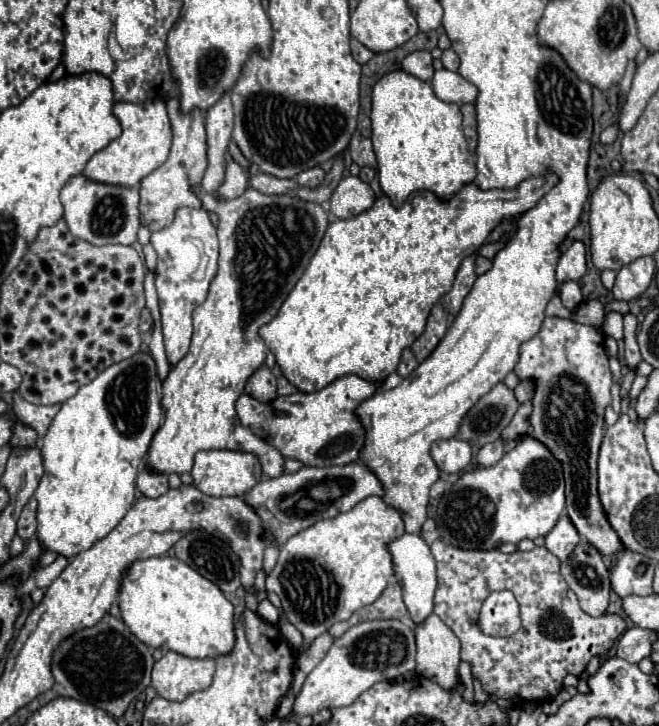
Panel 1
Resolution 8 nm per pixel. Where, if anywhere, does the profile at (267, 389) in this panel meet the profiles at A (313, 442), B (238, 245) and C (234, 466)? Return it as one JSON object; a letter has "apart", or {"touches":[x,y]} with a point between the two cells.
{"A":{"touches":[257,398]},"B":{"touches":[250,376]},"C":"apart"}

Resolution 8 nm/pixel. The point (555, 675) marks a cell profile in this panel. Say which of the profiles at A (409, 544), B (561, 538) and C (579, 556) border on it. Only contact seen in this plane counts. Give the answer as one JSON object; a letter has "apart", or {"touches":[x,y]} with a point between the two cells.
{"A":{"touches":[436,576]},"B":{"touches":[552,553]},"C":{"touches":[576,596]}}

